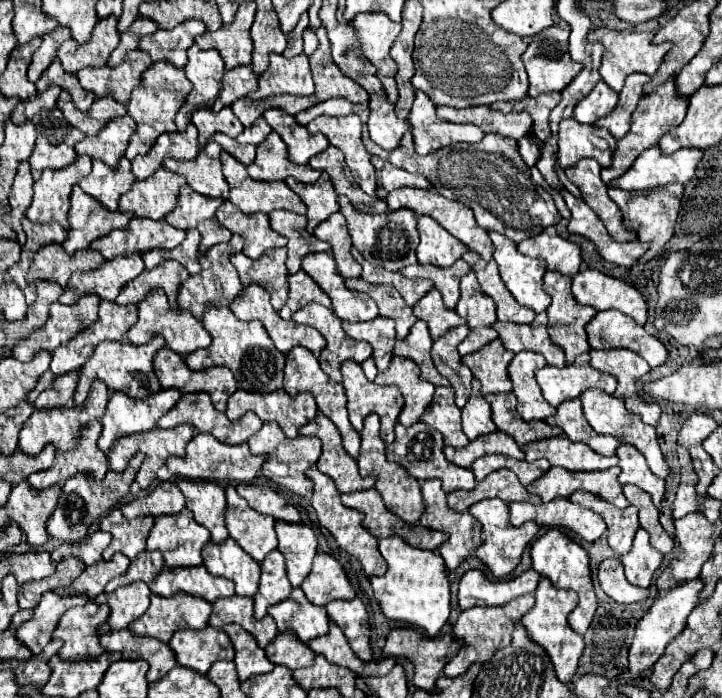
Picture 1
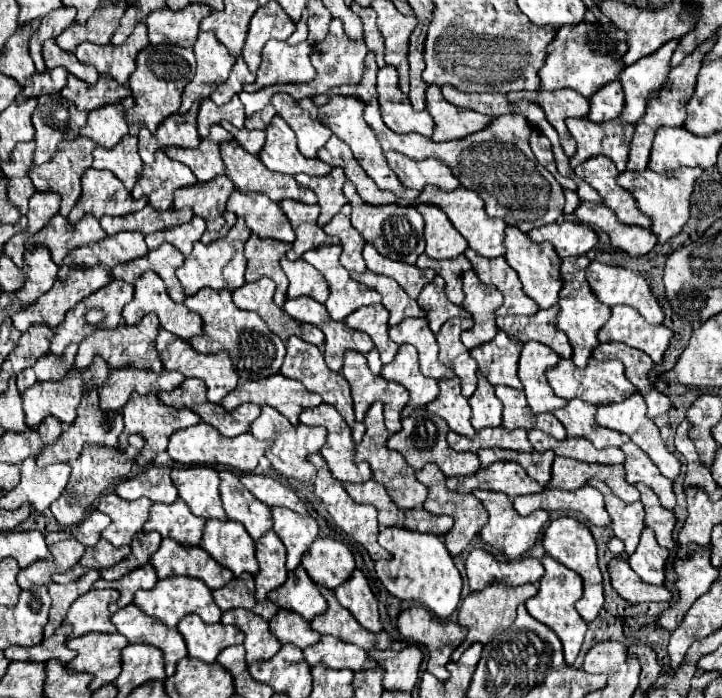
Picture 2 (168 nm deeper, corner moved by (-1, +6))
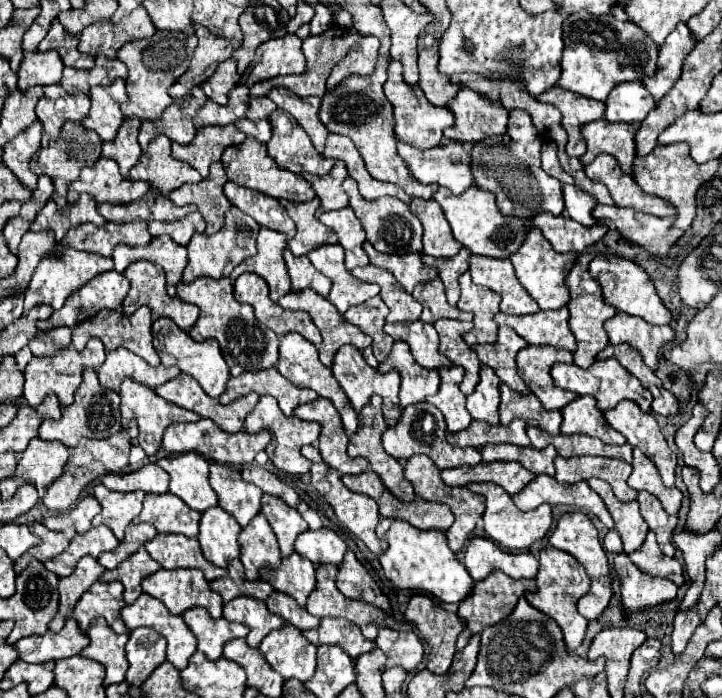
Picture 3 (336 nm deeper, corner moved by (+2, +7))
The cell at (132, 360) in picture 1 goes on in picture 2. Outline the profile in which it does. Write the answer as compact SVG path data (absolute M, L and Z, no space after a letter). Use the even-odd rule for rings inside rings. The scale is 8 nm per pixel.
M149 313L143 317L141 325L129 327L123 325L121 329L97 329L95 333L91 333L89 337L85 337L85 341L81 341L79 345L79 353L75 357L75 369L87 369L93 361L93 357L103 357L107 361L107 365L111 369L125 369L125 367L135 367L141 371L155 371L161 373L161 359L155 351L155 337L159 333L159 319Z

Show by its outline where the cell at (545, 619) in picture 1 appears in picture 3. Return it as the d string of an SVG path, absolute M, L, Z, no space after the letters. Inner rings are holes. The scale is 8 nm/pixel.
M552 546L542 548L538 560L540 560L540 568L536 574L538 592L526 592L526 600L534 608L542 610L544 614L548 614L550 618L554 618L558 622L558 626L564 632L566 648L572 652L574 648L580 646L586 626L588 626L588 620L576 610L576 602L590 590L590 578L584 570L584 566L574 556L570 556L568 552L562 552L558 548L552 548Z

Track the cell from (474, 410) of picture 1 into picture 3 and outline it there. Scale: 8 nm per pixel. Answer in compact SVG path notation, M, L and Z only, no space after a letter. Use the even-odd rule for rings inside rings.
M482 366L480 382L476 390L468 396L468 412L474 420L484 420L488 424L498 422L498 404L500 404L500 378L490 366Z

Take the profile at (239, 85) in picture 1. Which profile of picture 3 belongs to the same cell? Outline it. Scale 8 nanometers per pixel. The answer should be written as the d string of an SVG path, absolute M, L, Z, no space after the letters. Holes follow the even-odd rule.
M232 58L220 62L220 66L216 68L216 72L202 82L202 90L206 92L206 96L218 104L226 104L228 102L228 94L234 86L240 84L240 74L236 72L236 64Z

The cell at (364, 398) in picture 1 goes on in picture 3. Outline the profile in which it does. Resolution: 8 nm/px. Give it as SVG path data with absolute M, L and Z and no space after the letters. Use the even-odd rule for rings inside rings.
M342 346L336 352L336 356L334 356L332 374L338 380L338 384L342 386L342 390L346 392L346 396L350 398L350 402L352 402L352 406L354 406L356 412L362 410L362 406L370 400L372 394L378 394L384 400L384 420L386 420L386 424L394 426L400 420L400 412L402 410L400 410L400 404L398 404L398 390L400 390L400 376L398 376L398 372L390 370L386 374L380 374L380 372L376 372L374 368L370 368L366 364L366 360L362 358L362 354L360 354L358 348L354 348L354 346Z

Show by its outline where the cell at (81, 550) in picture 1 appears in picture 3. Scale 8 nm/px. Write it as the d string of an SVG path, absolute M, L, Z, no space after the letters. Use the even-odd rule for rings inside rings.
M86 496L86 498L78 500L72 510L56 514L56 516L50 516L50 518L44 520L44 524L50 530L62 530L66 526L72 526L78 534L84 534L84 532L90 530L90 522L98 512L100 512L98 500L94 496Z

